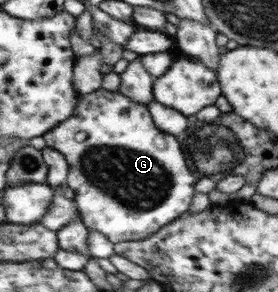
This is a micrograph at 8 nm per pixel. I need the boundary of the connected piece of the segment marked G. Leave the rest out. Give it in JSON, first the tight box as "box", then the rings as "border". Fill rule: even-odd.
{"box":[43,89,199,244],"border":[[[98,89],[96,92],[82,95],[79,106],[76,107],[75,114],[72,115],[70,119],[60,123],[58,127],[54,127],[54,129],[46,135],[43,135],[43,139],[46,141],[46,145],[57,149],[66,156],[70,170],[67,185],[76,191],[77,208],[84,223],[89,227],[90,231],[94,230],[104,233],[104,235],[110,238],[112,243],[117,244],[120,242],[143,240],[149,237],[162,226],[175,221],[180,214],[184,214],[188,210],[188,205],[190,205],[190,201],[192,201],[192,197],[195,194],[194,184],[199,177],[186,165],[186,160],[184,160],[184,156],[182,156],[182,149],[180,149],[178,140],[174,139],[172,135],[160,131],[160,129],[156,127],[146,105],[130,100],[120,92]]]}

